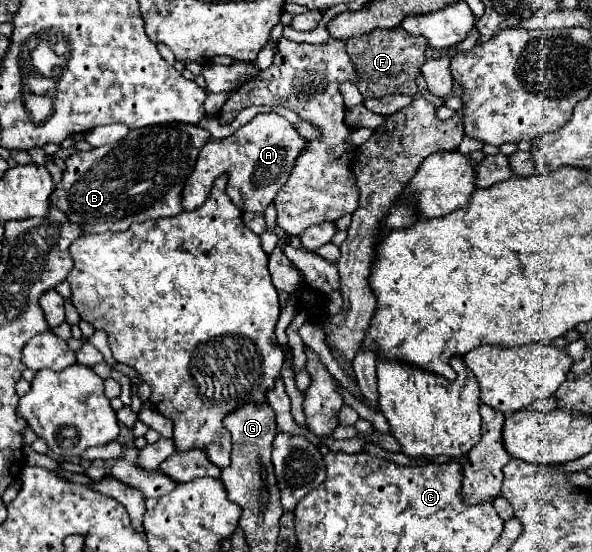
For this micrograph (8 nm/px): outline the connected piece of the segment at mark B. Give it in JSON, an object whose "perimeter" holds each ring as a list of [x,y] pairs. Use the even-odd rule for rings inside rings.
{"perimeter":[[[180,122],[130,130],[126,138],[114,144],[68,156],[64,176],[56,184],[50,204],[68,218],[82,218],[80,228],[84,234],[100,234],[106,230],[118,232],[128,230],[138,222],[176,216],[184,212],[184,182],[188,180],[188,174],[192,174],[198,152],[208,140],[208,130]]]}

